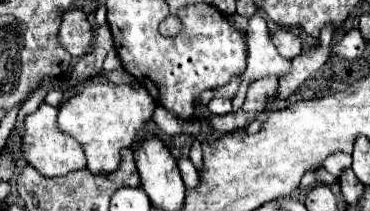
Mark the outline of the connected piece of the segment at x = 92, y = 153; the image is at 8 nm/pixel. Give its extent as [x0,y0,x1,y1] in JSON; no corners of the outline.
[57,82,155,174]

